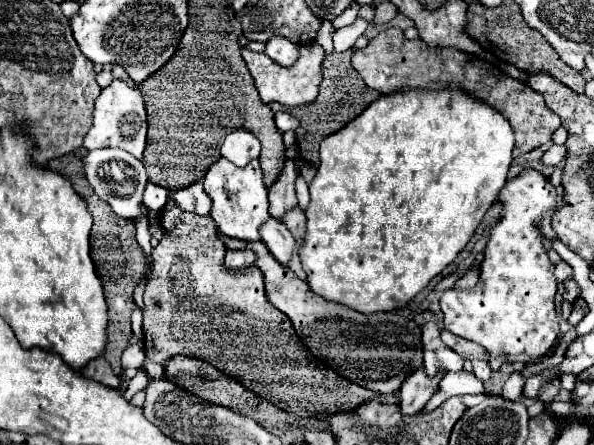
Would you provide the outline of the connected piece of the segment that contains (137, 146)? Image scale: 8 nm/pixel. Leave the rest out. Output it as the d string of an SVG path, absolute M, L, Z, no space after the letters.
M115 79L107 89L101 91L95 103L93 125L85 137L85 149L91 151L99 147L115 147L141 159L145 151L145 137L147 137L147 113L143 105L143 97L139 95L137 89L131 89L121 79Z

